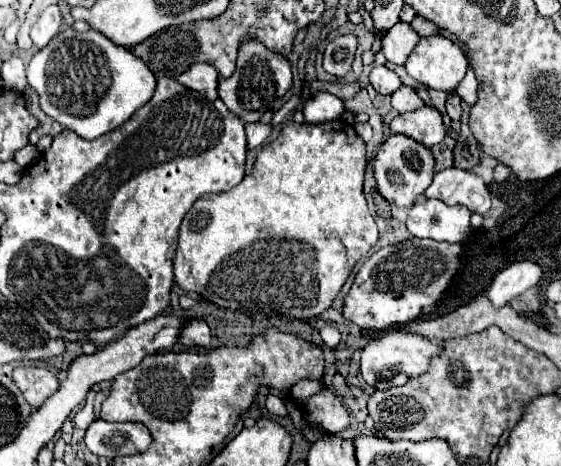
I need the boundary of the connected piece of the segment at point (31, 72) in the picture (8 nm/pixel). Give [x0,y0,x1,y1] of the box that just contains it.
[26,28,156,140]

